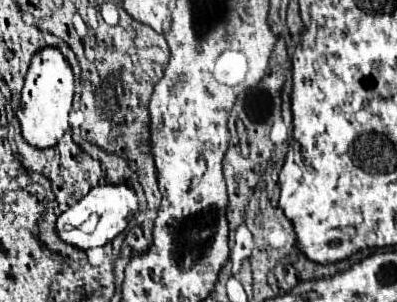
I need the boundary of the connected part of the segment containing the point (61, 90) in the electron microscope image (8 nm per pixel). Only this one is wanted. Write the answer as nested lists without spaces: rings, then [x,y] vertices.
[[[47,47],[39,51],[25,75],[25,85],[21,91],[21,107],[17,111],[17,119],[21,123],[23,139],[37,149],[55,147],[57,141],[69,129],[69,111],[73,101],[73,71],[65,57],[55,49]]]

